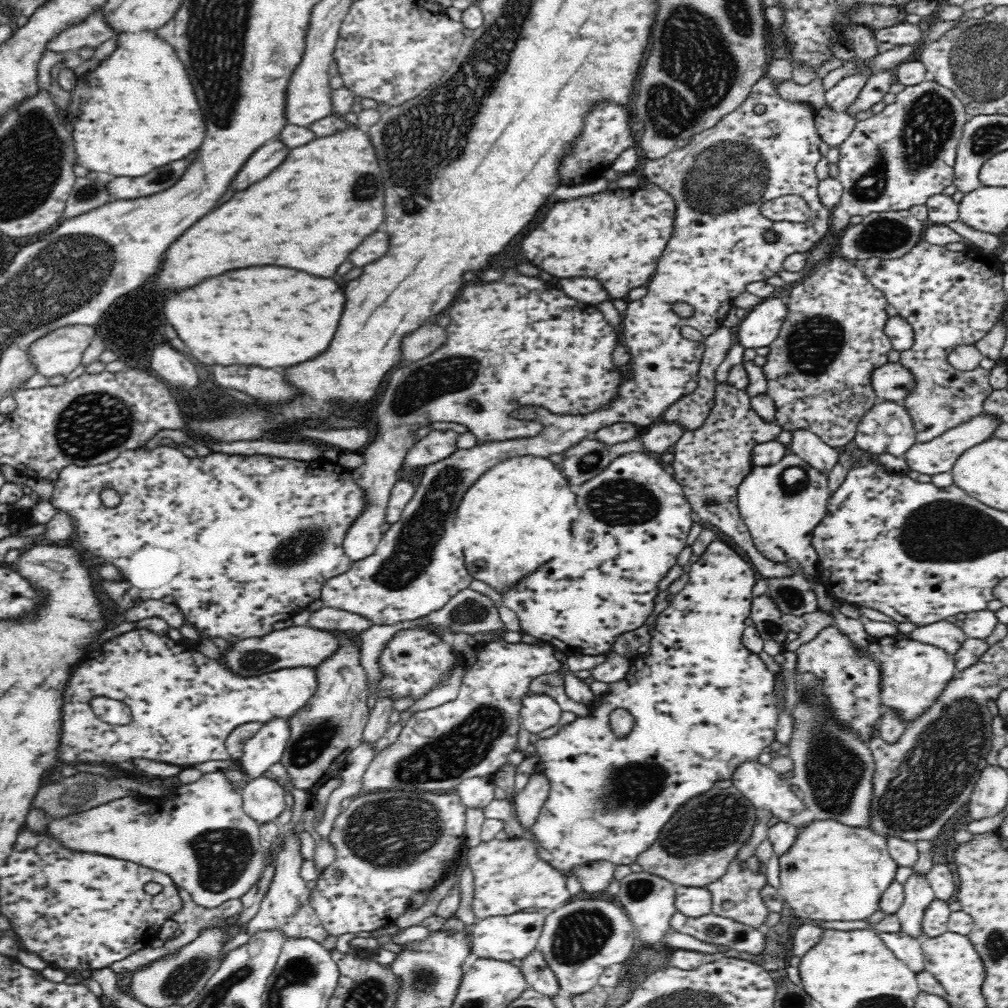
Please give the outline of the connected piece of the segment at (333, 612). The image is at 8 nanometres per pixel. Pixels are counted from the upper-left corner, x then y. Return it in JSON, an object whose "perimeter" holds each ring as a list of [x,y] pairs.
{"perimeter":[[[323,606],[320,610],[311,613],[304,625],[316,630],[355,630],[360,632],[372,624],[368,619],[357,614]]]}

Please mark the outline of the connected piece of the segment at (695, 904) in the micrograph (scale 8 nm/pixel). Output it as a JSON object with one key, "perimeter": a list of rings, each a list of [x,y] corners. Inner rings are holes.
{"perimeter":[[[678,886],[676,907],[681,914],[692,918],[700,918],[712,913],[713,897],[706,887]]]}

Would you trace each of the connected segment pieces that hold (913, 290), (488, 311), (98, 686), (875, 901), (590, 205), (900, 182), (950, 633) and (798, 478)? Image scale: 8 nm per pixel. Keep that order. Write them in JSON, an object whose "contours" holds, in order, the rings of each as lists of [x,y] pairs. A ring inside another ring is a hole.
{"contours":[[[[925,240],[920,241],[916,246],[912,247],[906,254],[903,254],[900,258],[867,258],[864,260],[863,271],[865,277],[868,279],[869,284],[874,288],[880,290],[882,294],[886,297],[887,303],[893,306],[897,310],[897,314],[908,321],[912,328],[914,329],[915,342],[914,346],[910,350],[906,350],[900,353],[899,363],[903,366],[911,375],[914,380],[912,388],[909,390],[908,395],[902,401],[904,409],[908,412],[908,415],[912,418],[912,423],[914,424],[914,429],[916,430],[916,443],[930,442],[938,436],[942,436],[948,430],[956,429],[958,426],[970,423],[973,419],[978,416],[983,415],[983,406],[988,399],[988,396],[992,394],[993,388],[990,383],[990,371],[978,366],[974,370],[958,370],[950,364],[948,361],[948,354],[960,345],[974,345],[978,342],[988,331],[995,325],[997,318],[999,317],[1000,311],[1002,310],[1003,304],[1007,300],[1005,295],[1005,290],[1003,289],[1003,266],[998,259],[996,259],[996,254],[982,252],[980,248],[965,248],[963,251],[950,251],[946,249],[944,245],[935,245],[926,242]],[[974,378],[978,382],[976,388],[970,387],[968,385],[968,380]]],[[[506,269],[507,274],[501,282],[486,285],[472,282],[470,286],[464,286],[460,296],[446,311],[453,318],[446,327],[448,342],[434,354],[408,362],[406,368],[398,368],[390,374],[382,400],[376,408],[378,433],[364,449],[364,464],[352,469],[352,477],[366,489],[368,497],[368,508],[344,538],[344,551],[352,561],[374,554],[382,540],[380,527],[386,522],[385,508],[390,490],[398,480],[397,472],[401,470],[408,452],[416,445],[414,434],[424,428],[424,424],[456,423],[474,433],[480,442],[506,442],[534,438],[545,430],[540,420],[517,418],[515,413],[521,409],[534,406],[534,409],[544,409],[552,415],[584,417],[610,409],[619,398],[623,374],[615,366],[612,352],[622,340],[616,327],[593,305],[570,298],[555,281],[524,277],[514,273],[514,269]]],[[[133,629],[118,636],[114,642],[110,638],[100,650],[90,652],[72,676],[66,708],[62,712],[60,765],[66,762],[109,767],[132,760],[153,760],[185,768],[210,760],[230,760],[226,740],[234,728],[246,722],[263,723],[274,717],[290,717],[316,692],[314,669],[283,669],[247,677],[234,673],[226,664],[204,656],[194,647],[183,647],[169,636],[158,636],[146,629]],[[94,697],[108,697],[127,704],[132,722],[125,725],[99,723],[90,705]]],[[[814,820],[810,826],[806,825],[806,828],[802,830],[802,834],[796,838],[796,844],[792,846],[790,852],[786,852],[784,856],[779,857],[780,867],[780,883],[779,896],[783,900],[786,900],[792,908],[794,915],[800,918],[806,918],[806,920],[866,920],[870,914],[874,914],[879,910],[879,903],[882,899],[882,894],[895,882],[895,877],[898,871],[899,865],[894,861],[890,851],[888,850],[888,837],[886,835],[878,835],[874,833],[869,827],[854,828],[854,826],[846,826],[838,820]]],[[[646,180],[644,185],[638,185],[634,188],[620,188],[613,184],[608,186],[606,190],[595,195],[583,196],[569,201],[557,201],[554,203],[554,206],[552,206],[548,214],[546,214],[546,218],[542,220],[542,223],[538,224],[538,227],[534,228],[534,230],[528,234],[528,238],[522,242],[522,254],[524,254],[524,258],[526,258],[528,263],[537,266],[540,271],[547,272],[556,279],[593,278],[594,280],[597,280],[607,292],[608,300],[610,302],[616,302],[616,300],[627,302],[628,296],[630,296],[630,292],[632,292],[634,288],[642,288],[642,286],[646,286],[648,280],[651,280],[652,276],[654,276],[660,262],[660,256],[662,256],[662,253],[666,250],[668,241],[672,238],[672,233],[674,232],[674,220],[676,220],[676,201],[674,201],[674,197],[654,182]]],[[[928,79],[918,85],[906,86],[882,112],[856,122],[854,132],[838,150],[837,180],[843,187],[843,193],[840,204],[831,213],[830,233],[838,234],[842,228],[849,226],[849,218],[856,214],[868,216],[872,212],[909,210],[912,206],[924,205],[928,197],[942,194],[945,188],[953,186],[957,146],[968,117],[959,96]]],[[[940,621],[922,626],[922,628],[916,628],[910,638],[938,646],[944,649],[944,652],[953,656],[957,648],[966,639],[966,635],[955,623]]],[[[794,454],[786,456],[781,462],[772,466],[754,466],[752,472],[740,483],[737,492],[741,518],[748,528],[758,552],[774,564],[790,563],[796,570],[800,569],[799,574],[809,582],[812,592],[816,595],[817,611],[828,615],[832,615],[832,608],[835,608],[839,600],[834,594],[830,594],[818,579],[819,556],[812,548],[811,540],[816,526],[819,526],[826,517],[830,496],[827,477]]]]}

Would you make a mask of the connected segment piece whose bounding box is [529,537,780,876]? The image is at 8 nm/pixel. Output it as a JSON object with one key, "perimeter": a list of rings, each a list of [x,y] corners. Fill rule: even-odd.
{"perimeter":[[[715,537],[703,553],[690,564],[689,580],[682,590],[676,593],[670,604],[658,615],[656,626],[651,628],[652,640],[646,653],[636,656],[629,666],[623,679],[607,684],[606,692],[588,702],[587,715],[577,715],[568,725],[549,739],[538,739],[532,753],[540,758],[539,770],[534,773],[544,774],[550,783],[550,790],[536,824],[532,826],[529,837],[535,846],[537,857],[546,865],[556,868],[562,875],[570,875],[576,867],[587,865],[593,861],[607,861],[615,866],[630,866],[637,863],[637,858],[659,837],[663,826],[672,818],[677,808],[686,801],[714,787],[716,780],[731,778],[740,762],[755,761],[766,746],[776,746],[776,722],[778,722],[778,707],[775,702],[774,674],[759,655],[748,650],[742,642],[746,618],[750,616],[752,600],[755,598],[752,588],[757,582],[756,572],[752,565],[724,540]],[[617,708],[626,709],[635,718],[632,730],[625,735],[616,735],[610,727],[610,714]]]}

